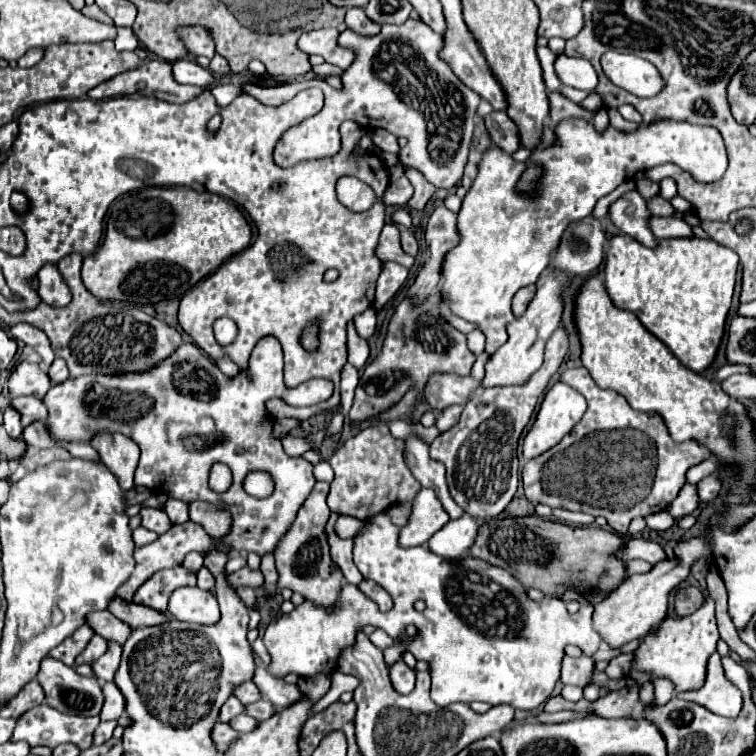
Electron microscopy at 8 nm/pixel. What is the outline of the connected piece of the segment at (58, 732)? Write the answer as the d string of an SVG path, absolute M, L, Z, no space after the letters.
M48 704L42 706L34 706L34 710L28 710L20 720L18 726L14 730L14 738L12 742L24 740L30 746L48 746L48 748L56 748L60 744L74 744L80 750L88 750L92 746L94 740L94 730L100 722L100 716L76 716L76 714L62 714L54 708L50 708Z

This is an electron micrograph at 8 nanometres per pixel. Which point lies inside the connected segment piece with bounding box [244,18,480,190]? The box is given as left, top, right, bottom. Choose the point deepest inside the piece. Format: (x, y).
(401, 63)

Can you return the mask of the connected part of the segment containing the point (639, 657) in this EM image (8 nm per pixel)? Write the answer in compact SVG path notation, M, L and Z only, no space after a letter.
M706 598L704 606L698 608L694 614L684 618L666 618L656 634L646 634L640 648L634 652L634 668L642 672L650 672L652 680L656 676L666 676L674 682L676 692L696 690L702 686L706 676L706 662L712 652L716 652L718 642L718 628L714 618L714 600Z

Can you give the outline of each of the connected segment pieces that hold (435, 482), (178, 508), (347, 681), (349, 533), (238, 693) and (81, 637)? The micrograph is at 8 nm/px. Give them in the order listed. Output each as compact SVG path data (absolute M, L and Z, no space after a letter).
M410 434L404 440L406 448L404 448L404 458L408 468L412 470L412 474L416 476L416 480L424 486L424 488L432 488L436 490L442 506L446 506L446 512L450 514L450 518L460 518L464 514L464 510L450 498L448 492L448 484L446 484L446 470L442 466L442 462L430 458L430 446L416 434Z
M170 498L170 500L166 502L166 506L164 506L164 512L166 512L168 518L172 520L172 524L184 524L184 522L190 520L190 516L188 516L188 504L182 502L182 500Z
M336 670L336 672L332 674L332 688L328 690L328 694L326 694L318 704L314 704L312 714L328 708L332 702L338 702L344 692L354 692L356 686L358 686L358 678L354 678L354 676L350 676L350 674L342 674L340 670Z
M338 518L338 522L336 522L336 534L340 536L340 538L352 538L360 528L362 528L362 524L364 522L360 522L360 520L356 520L356 518Z
M248 680L248 682L242 682L240 686L236 686L234 688L234 692L232 692L242 704L250 704L250 702L256 702L256 700L260 700L262 696L258 694L258 688Z
M84 624L74 634L70 634L64 642L60 642L54 650L50 650L52 658L58 658L66 666L74 666L74 658L80 654L80 650L86 646L86 642L94 636L94 632Z

